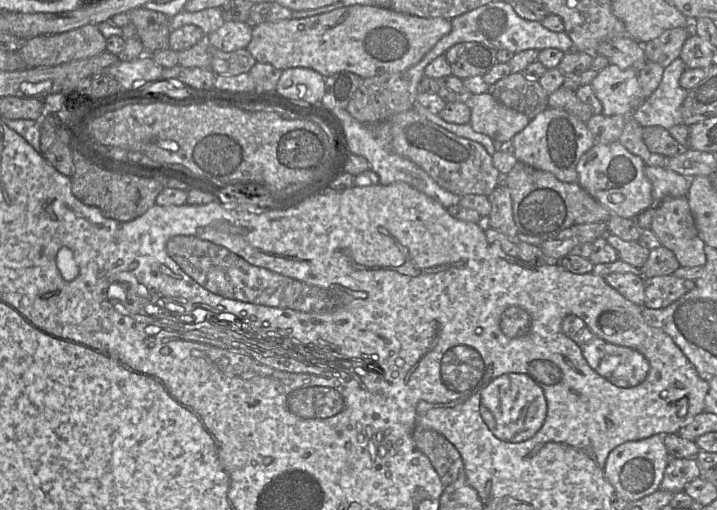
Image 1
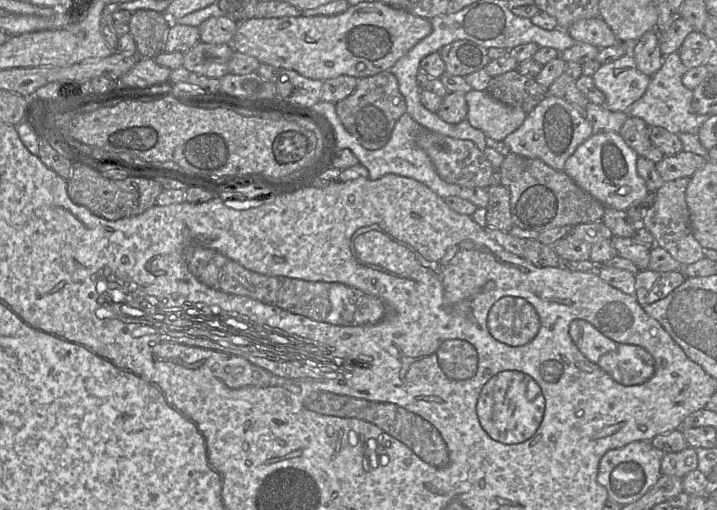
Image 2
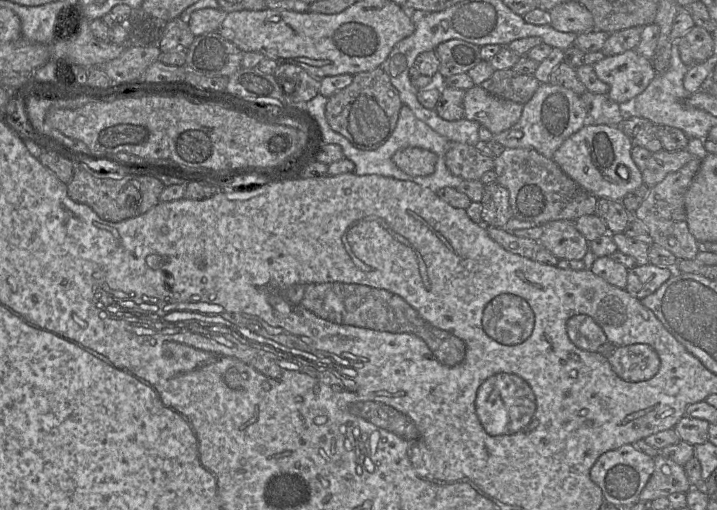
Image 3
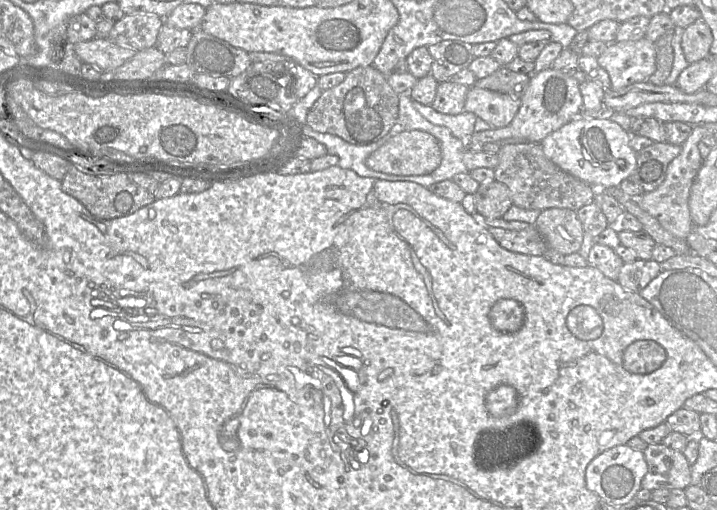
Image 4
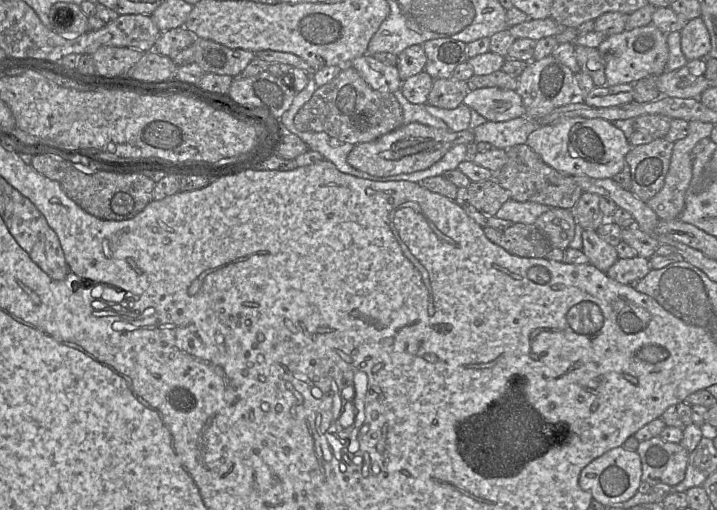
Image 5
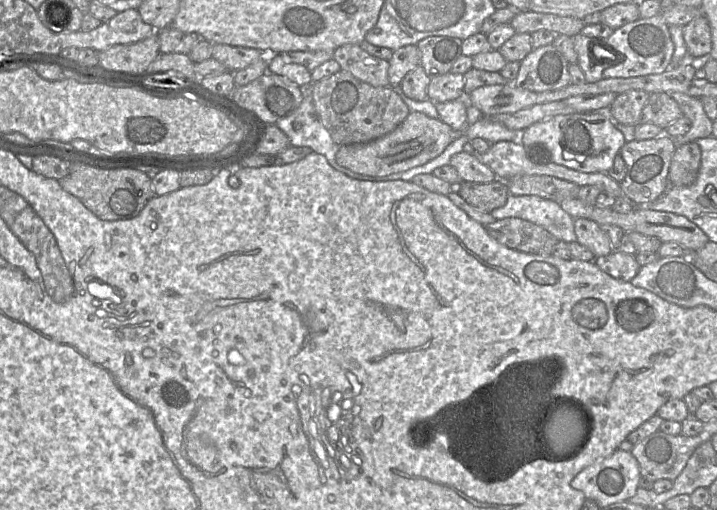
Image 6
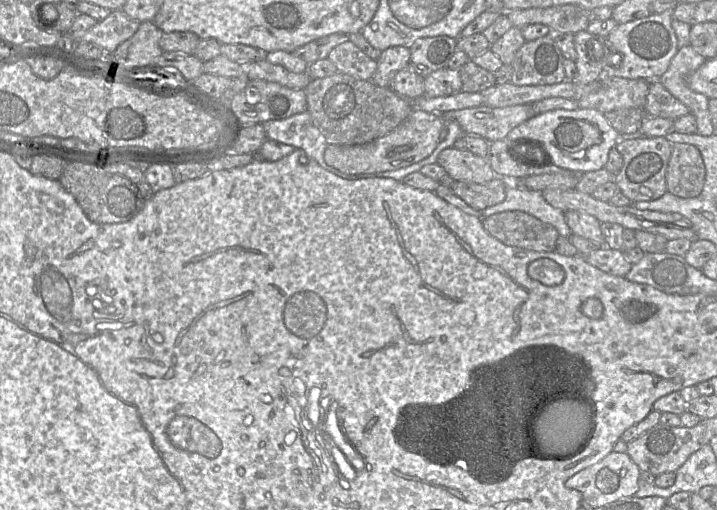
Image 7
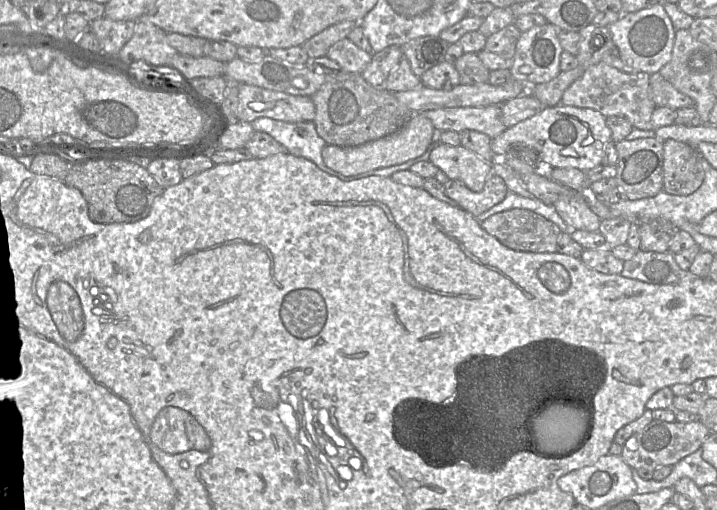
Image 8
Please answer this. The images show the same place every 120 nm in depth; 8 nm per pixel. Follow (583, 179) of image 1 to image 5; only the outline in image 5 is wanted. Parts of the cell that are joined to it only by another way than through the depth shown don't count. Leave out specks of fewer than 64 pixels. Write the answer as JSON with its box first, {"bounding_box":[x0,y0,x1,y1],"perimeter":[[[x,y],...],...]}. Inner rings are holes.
{"bounding_box":[527,117,629,179],"perimeter":[[[572,117],[540,126],[527,138],[528,145],[541,160],[567,176],[587,176],[594,179],[613,178],[619,173],[629,152],[629,140],[612,122],[597,118]]]}

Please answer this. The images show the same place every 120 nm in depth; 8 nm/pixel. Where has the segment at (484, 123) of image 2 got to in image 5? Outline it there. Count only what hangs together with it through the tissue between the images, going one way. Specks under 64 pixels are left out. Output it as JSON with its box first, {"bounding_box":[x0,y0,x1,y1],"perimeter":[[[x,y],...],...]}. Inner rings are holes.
{"bounding_box":[463,87,525,122],"perimeter":[[[496,87],[469,91],[463,103],[487,121],[504,122],[525,116],[521,97],[513,90]]]}

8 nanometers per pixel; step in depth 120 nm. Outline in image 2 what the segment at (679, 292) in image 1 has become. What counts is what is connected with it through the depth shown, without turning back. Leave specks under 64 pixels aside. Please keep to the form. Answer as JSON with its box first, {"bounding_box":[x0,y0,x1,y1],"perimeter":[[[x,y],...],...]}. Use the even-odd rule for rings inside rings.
{"bounding_box":[635,269,686,306],"perimeter":[[[650,269],[635,274],[635,298],[641,306],[652,304],[665,298],[680,286],[686,277],[680,270],[656,272]]]}

